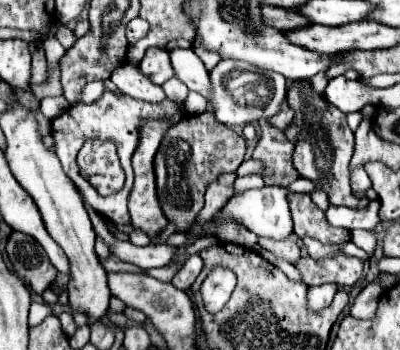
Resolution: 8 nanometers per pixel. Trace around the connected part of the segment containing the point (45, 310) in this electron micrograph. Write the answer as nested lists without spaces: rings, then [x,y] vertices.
[[[32,302],[28,315],[29,326],[39,325],[44,318],[52,314],[51,307],[43,302]]]

